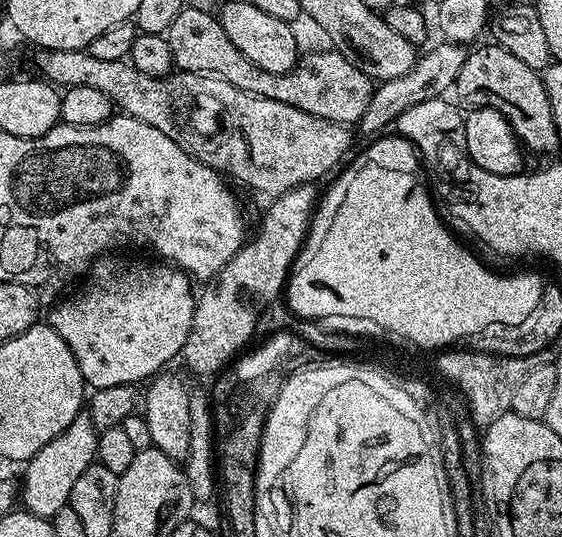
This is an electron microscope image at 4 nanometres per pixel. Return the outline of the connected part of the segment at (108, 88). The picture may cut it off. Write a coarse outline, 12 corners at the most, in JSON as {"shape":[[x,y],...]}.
{"shape":[[83,49],[39,76],[95,87],[268,199],[319,182],[349,126],[209,73],[155,77]]}

